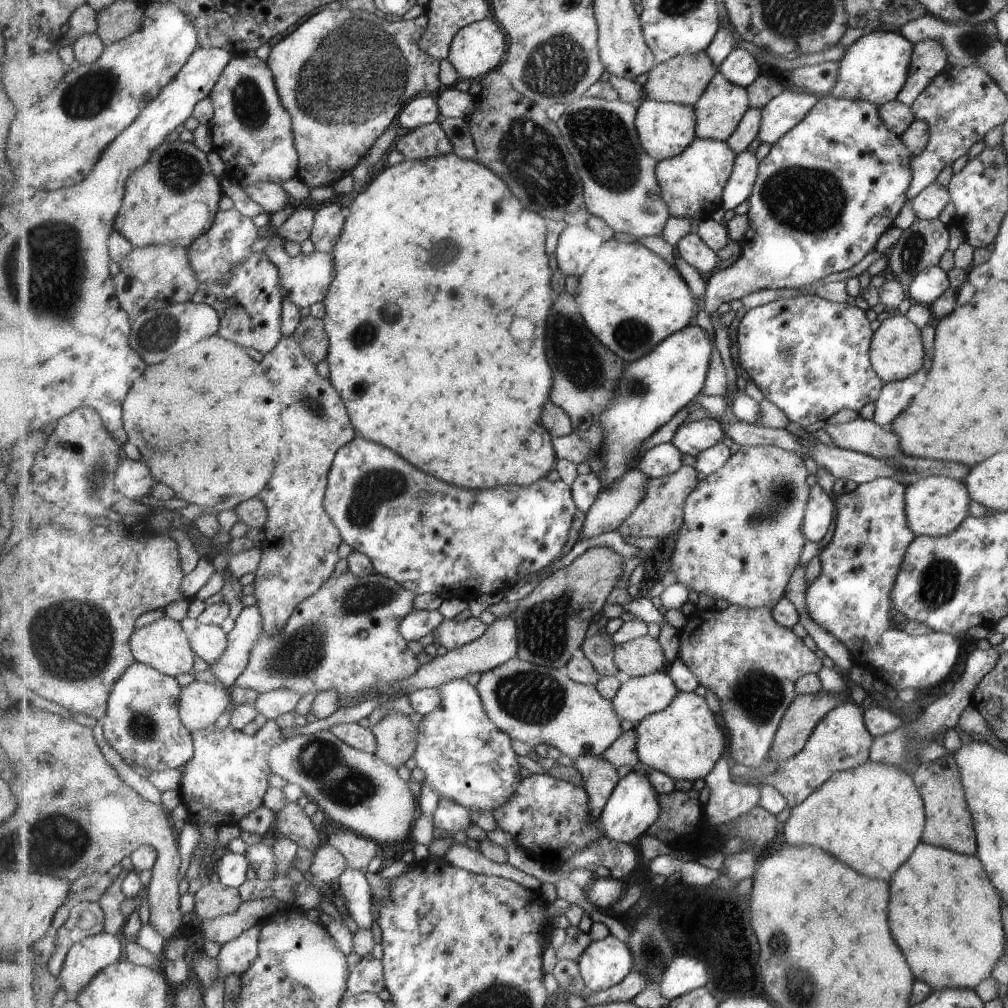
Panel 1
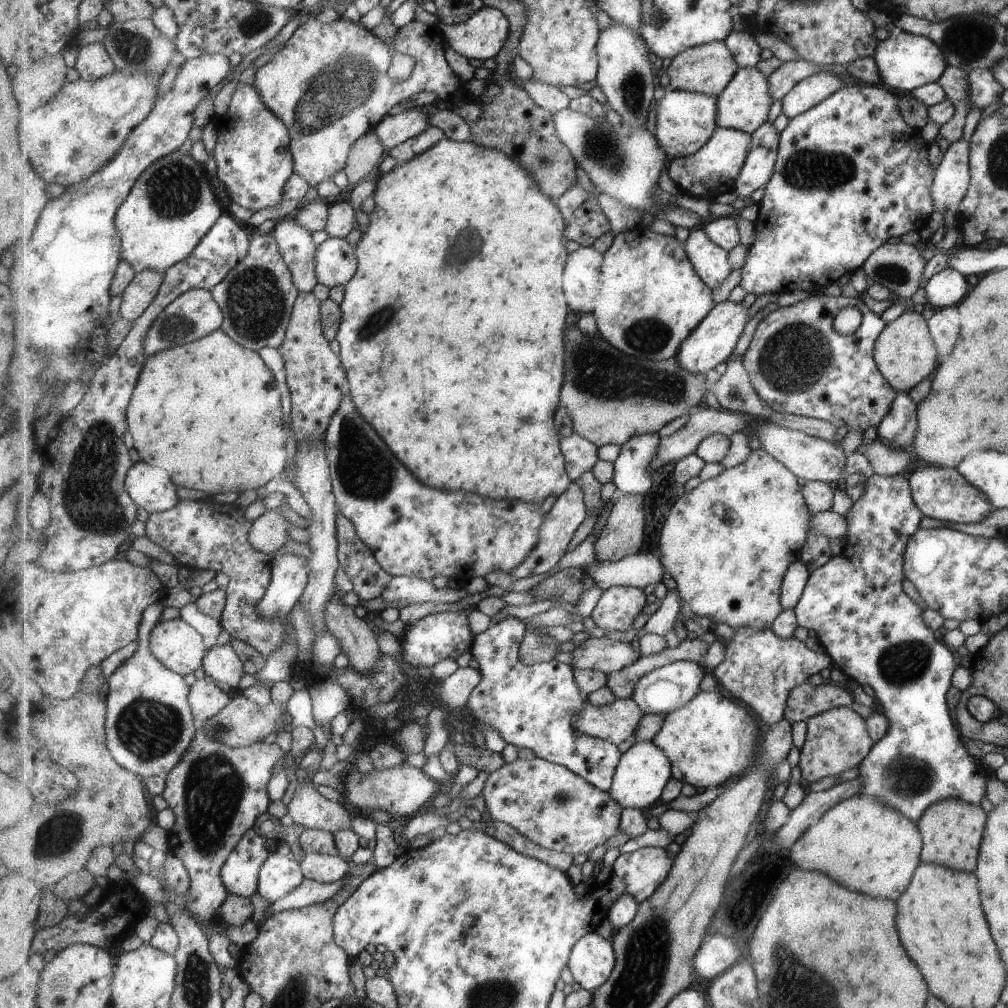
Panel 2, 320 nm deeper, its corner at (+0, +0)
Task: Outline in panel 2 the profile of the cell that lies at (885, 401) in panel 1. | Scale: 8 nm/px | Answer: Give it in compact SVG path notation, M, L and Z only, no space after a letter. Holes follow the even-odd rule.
M898 393L885 418L875 427L875 440L891 451L913 451L916 420L916 404L907 393Z

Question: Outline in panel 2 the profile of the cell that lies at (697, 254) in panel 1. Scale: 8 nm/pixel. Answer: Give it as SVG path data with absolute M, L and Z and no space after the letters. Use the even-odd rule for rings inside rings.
M703 227L690 231L685 243L687 256L707 286L719 288L734 269L730 251L711 240Z

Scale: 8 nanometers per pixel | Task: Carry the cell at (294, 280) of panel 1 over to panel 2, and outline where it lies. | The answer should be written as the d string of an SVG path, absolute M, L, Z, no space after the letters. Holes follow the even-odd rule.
M329 236L318 245L316 260L319 283L331 289L346 285L358 271L356 247L345 238Z

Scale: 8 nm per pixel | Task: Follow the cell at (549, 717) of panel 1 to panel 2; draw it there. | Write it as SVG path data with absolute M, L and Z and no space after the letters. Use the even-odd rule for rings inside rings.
M633 698L617 699L609 706L595 706L588 700L572 722L582 733L617 745L635 736L645 713Z

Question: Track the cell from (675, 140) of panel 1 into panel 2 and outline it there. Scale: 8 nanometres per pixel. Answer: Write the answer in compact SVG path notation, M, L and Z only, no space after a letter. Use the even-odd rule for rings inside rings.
M678 90L665 94L657 103L656 136L669 157L694 155L718 130L718 96Z

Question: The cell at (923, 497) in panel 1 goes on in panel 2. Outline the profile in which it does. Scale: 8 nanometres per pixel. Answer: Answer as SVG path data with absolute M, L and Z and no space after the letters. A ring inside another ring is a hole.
M928 463L913 470L908 479L910 480L911 496L914 503L921 509L922 516L967 524L979 522L991 512L992 504L986 497L986 493L967 482L955 468Z

